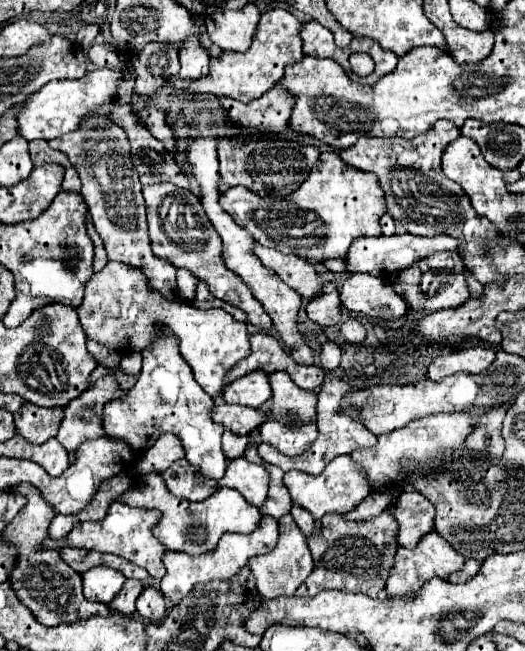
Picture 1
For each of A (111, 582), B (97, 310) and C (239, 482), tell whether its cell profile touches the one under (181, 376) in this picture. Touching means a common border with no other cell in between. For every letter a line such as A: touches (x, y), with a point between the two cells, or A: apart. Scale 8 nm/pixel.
A: apart
B: touches (183, 359)
C: touches (224, 471)

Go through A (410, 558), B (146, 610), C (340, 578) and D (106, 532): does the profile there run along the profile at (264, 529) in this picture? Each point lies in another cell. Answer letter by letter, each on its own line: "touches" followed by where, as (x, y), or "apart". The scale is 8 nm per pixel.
A: apart
B: touches (162, 594)
C: apart
D: touches (163, 564)

